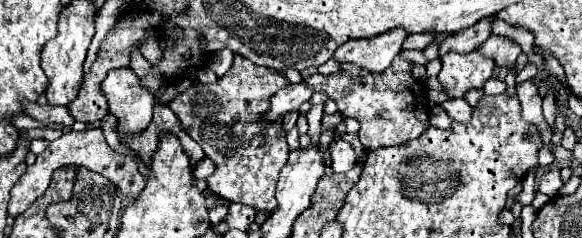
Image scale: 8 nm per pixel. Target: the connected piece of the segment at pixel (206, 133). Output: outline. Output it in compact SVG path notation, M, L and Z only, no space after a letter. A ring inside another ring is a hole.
M234 56L232 68L226 76L218 78L218 82L196 84L170 102L182 128L216 164L216 172L206 178L206 184L222 200L248 204L266 212L278 208L274 192L278 174L288 160L288 144L286 134L282 132L282 120L262 120L262 112L270 108L270 96L284 86L286 76L282 76L282 72L254 66L244 56ZM268 126L272 126L272 134L266 134Z

